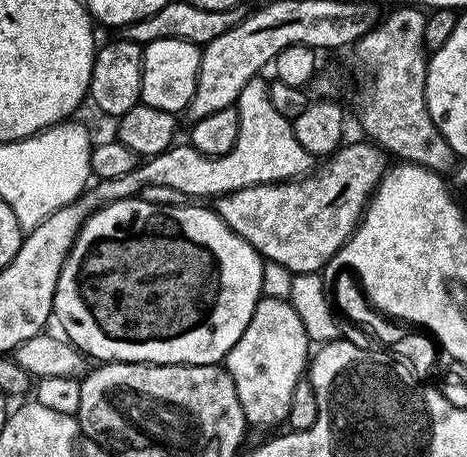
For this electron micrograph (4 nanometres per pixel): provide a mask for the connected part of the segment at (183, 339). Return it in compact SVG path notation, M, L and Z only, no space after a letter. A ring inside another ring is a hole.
M139 195L110 201L94 211L81 224L77 238L73 240L71 251L63 263L59 283L55 287L53 317L61 324L60 332L72 341L82 353L90 358L98 357L101 363L110 361L144 361L146 365L216 365L224 362L225 356L239 343L239 335L251 323L251 315L263 294L263 258L253 249L251 243L244 241L224 222L213 207L204 209L201 203L183 205L156 205L147 203Z

